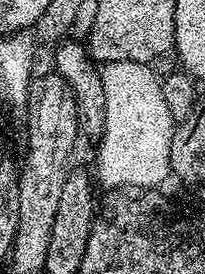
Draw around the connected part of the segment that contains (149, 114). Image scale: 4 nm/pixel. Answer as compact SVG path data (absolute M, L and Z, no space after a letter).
M110 61L100 70L103 90L106 95L106 125L103 130L100 140L96 142L97 147L97 177L96 180L102 181L105 185L110 185L108 188L113 191L131 190L136 191L139 189L157 189L165 180L170 180L171 170L169 167L169 160L171 159L171 139L173 138L173 130L175 122L171 111L167 111L167 103L163 99L163 91L161 90L161 82L158 74L152 73L152 68L143 63L135 63L134 61Z

